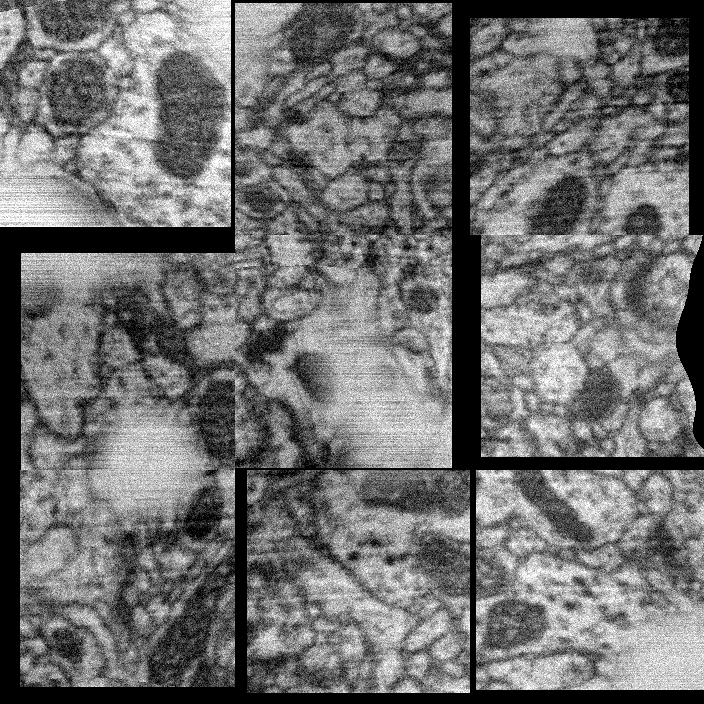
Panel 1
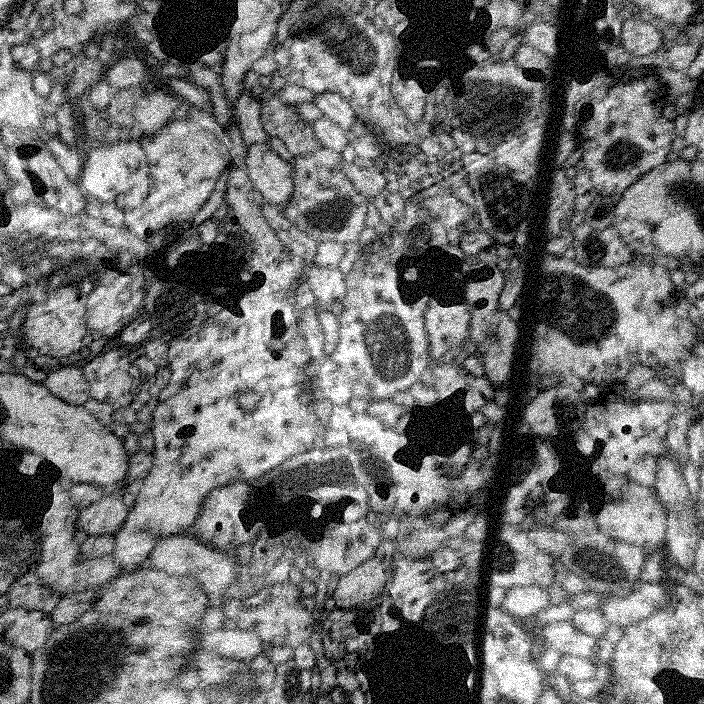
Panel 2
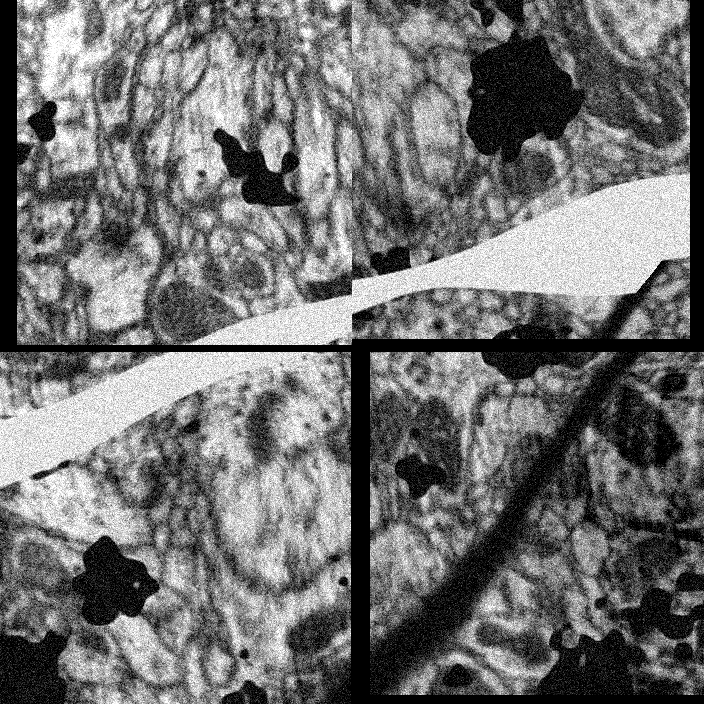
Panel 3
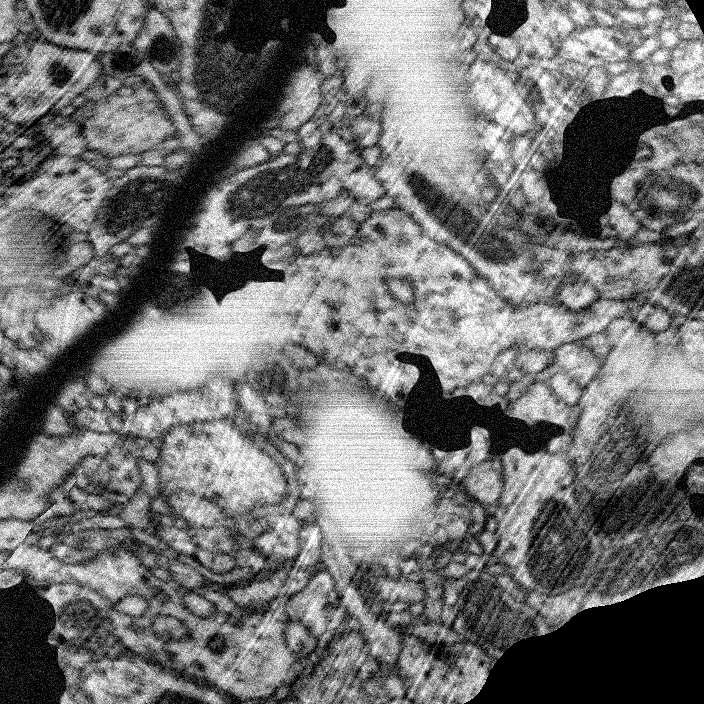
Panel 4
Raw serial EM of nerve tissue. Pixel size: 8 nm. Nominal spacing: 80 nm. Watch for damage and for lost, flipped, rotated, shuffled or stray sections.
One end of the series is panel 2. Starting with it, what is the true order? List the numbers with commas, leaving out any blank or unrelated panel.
2, 4, 3, 1

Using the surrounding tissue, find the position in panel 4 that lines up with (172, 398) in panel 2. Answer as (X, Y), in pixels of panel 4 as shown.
(447, 375)

